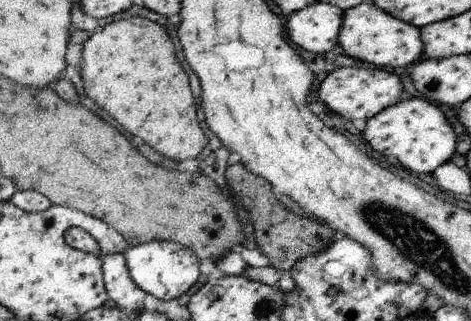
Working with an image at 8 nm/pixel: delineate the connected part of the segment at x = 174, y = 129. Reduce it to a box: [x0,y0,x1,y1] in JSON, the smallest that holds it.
[79,16,207,161]

